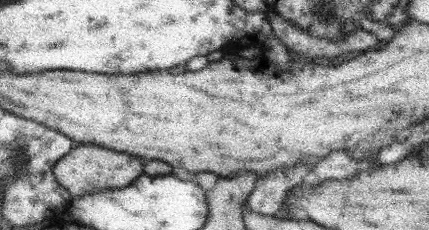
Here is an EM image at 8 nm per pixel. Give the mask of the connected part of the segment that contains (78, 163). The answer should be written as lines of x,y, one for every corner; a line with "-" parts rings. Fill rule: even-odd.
82,143
74,145
68,154
56,162
52,168
52,175
54,175
54,180
72,197
79,197
83,194
98,192
98,190
129,186
142,175
144,162
145,160
136,158
136,156
114,152
106,147
90,143

